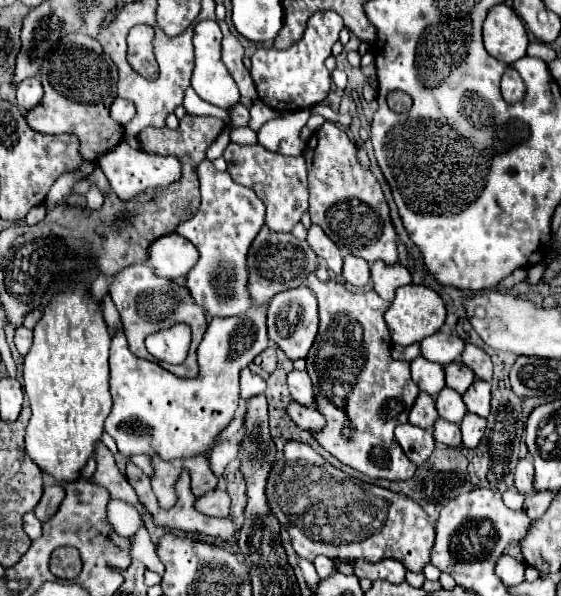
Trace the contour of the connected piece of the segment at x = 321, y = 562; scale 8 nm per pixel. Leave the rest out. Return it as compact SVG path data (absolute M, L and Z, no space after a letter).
M318 556L318 558L314 560L314 566L316 566L320 578L328 578L328 576L332 576L332 574L336 572L334 560L330 560L330 558L326 558L326 556Z

